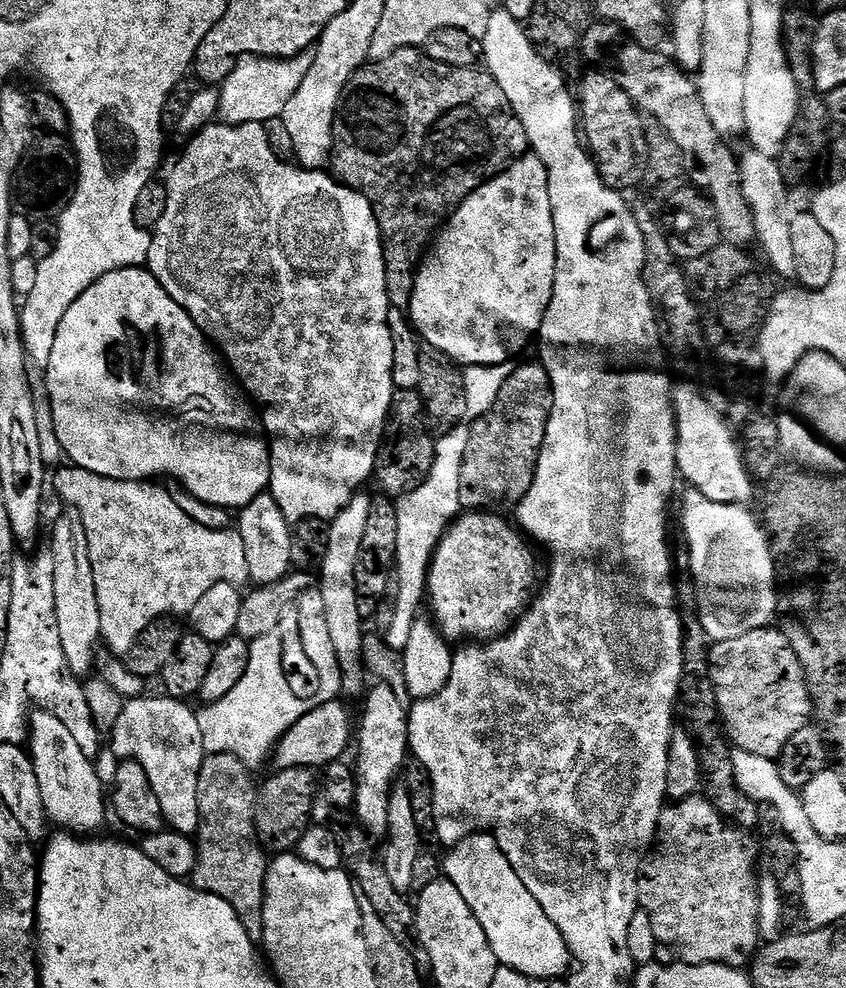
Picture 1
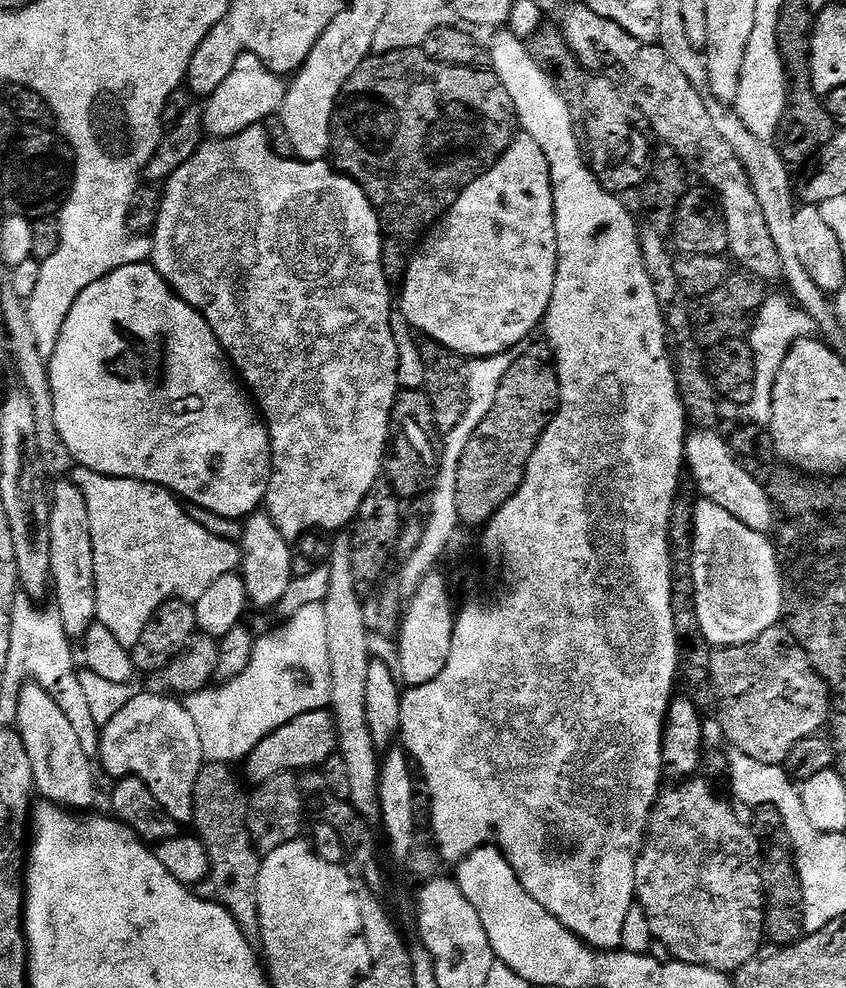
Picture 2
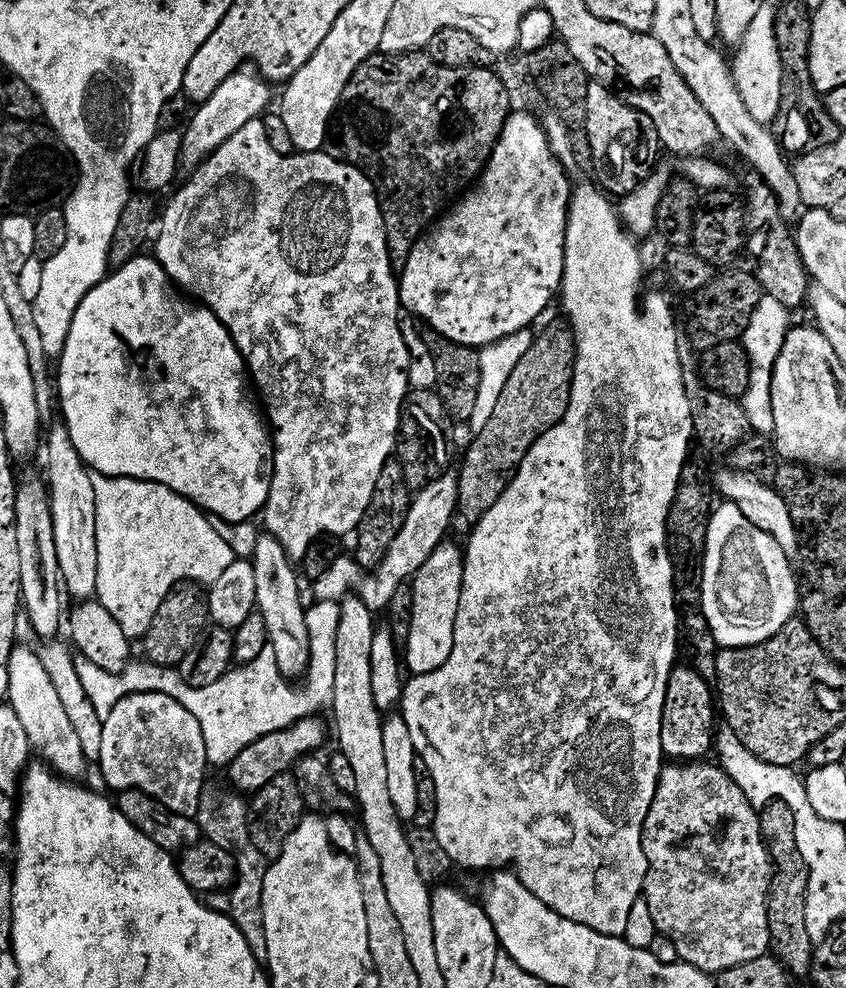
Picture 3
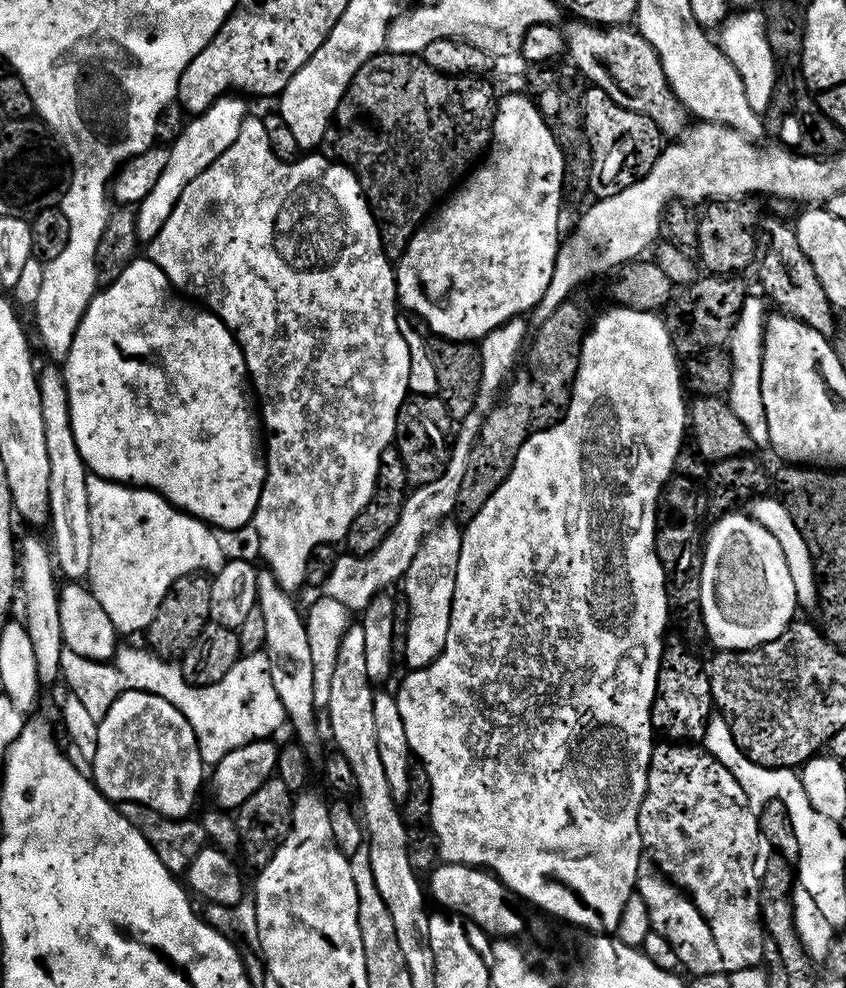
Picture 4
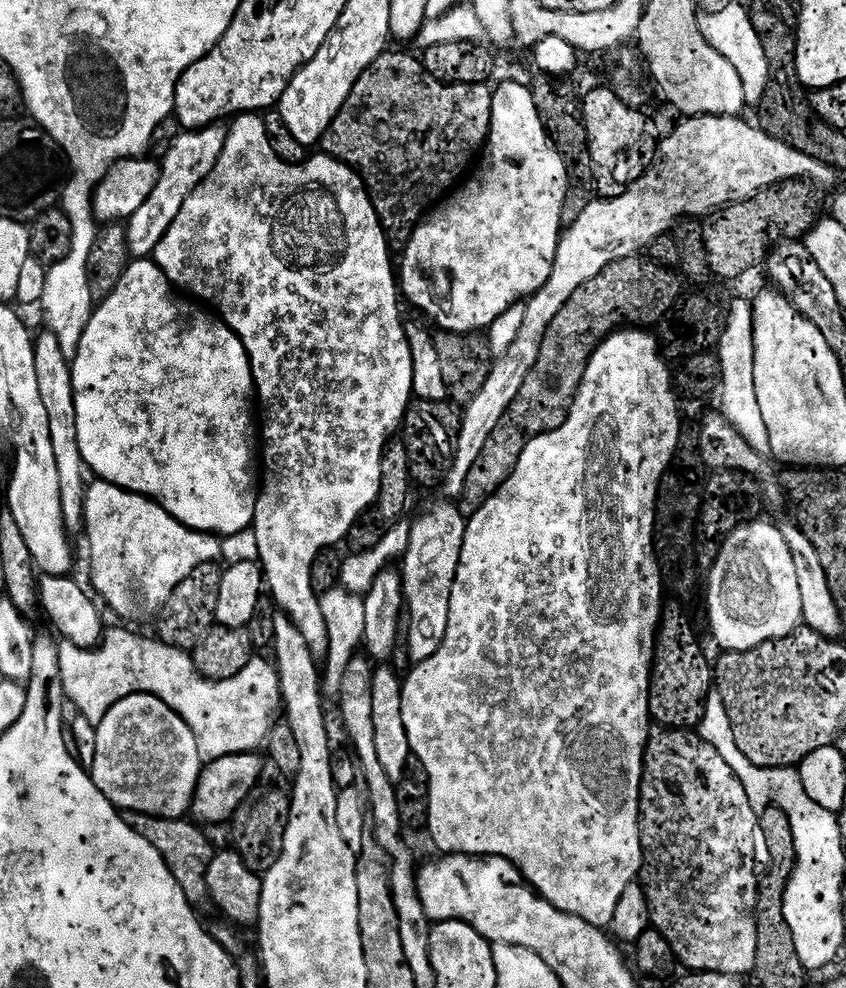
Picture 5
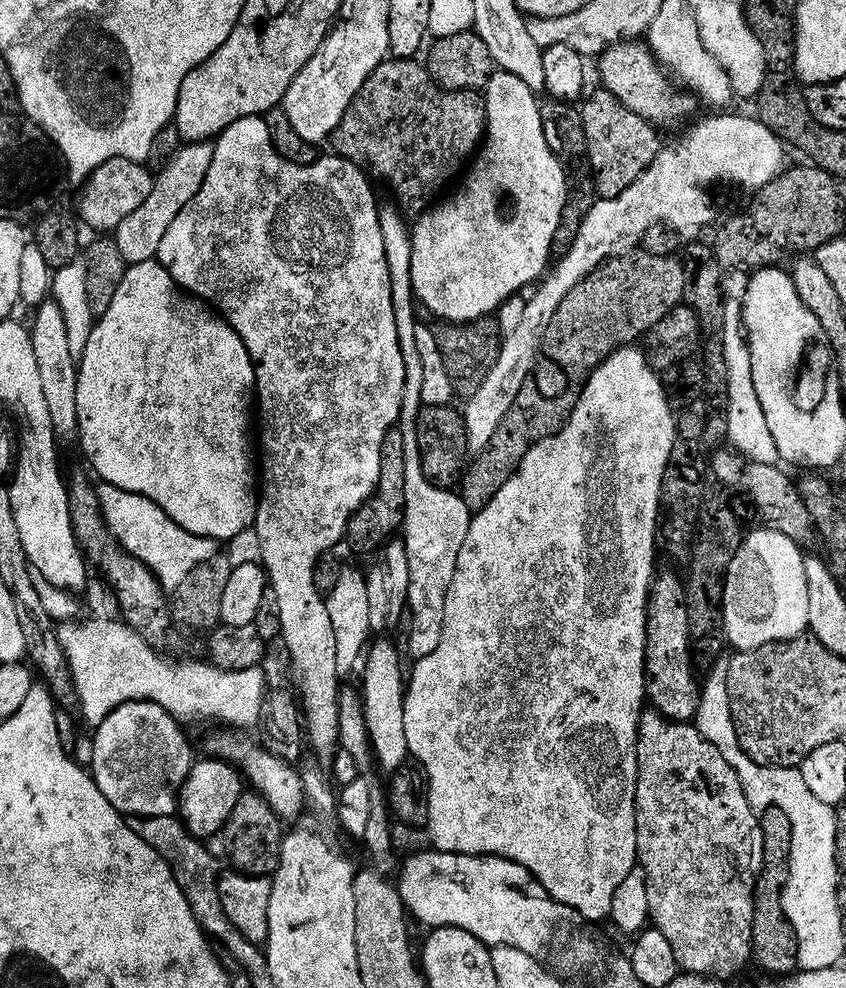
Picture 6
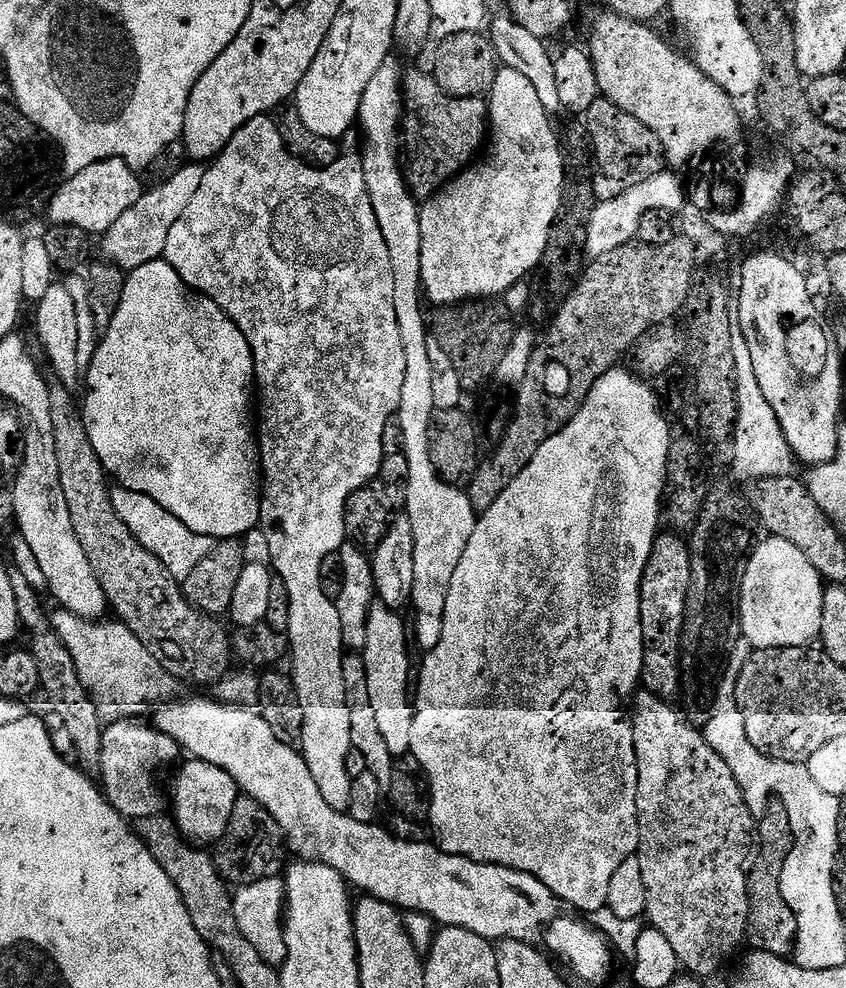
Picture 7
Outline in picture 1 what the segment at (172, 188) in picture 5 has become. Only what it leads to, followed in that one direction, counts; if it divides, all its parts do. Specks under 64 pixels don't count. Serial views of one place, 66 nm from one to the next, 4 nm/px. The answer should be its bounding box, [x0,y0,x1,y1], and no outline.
[219,51,313,125]

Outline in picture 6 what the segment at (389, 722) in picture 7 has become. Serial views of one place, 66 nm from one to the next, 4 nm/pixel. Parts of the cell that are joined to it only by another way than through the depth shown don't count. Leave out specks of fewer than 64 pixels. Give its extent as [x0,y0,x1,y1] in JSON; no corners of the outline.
[362,638,410,774]

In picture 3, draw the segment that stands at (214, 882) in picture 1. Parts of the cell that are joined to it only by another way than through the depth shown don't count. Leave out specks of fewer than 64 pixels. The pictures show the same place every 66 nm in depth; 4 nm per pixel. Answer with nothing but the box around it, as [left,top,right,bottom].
[194,787,268,962]

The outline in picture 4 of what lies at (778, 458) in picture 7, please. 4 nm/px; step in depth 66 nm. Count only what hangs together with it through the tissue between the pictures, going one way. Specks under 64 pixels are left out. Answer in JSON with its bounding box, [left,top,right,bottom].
[727,295,770,449]

